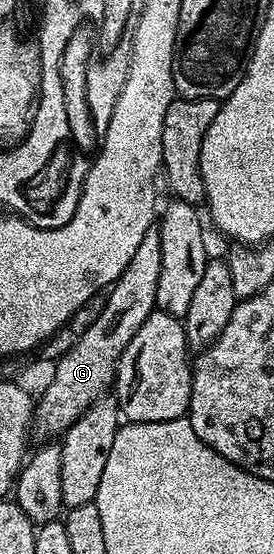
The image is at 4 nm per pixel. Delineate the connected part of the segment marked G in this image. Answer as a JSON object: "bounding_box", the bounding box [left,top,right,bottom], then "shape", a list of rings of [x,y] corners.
{"bounding_box":[34,228,162,435],"shape":[[[153,228],[142,236],[142,240],[138,243],[138,249],[134,251],[134,257],[130,259],[130,264],[126,264],[122,276],[118,276],[118,280],[113,282],[107,291],[105,307],[102,308],[102,312],[99,313],[94,324],[91,324],[90,328],[78,337],[78,342],[69,351],[55,359],[56,375],[51,380],[46,392],[42,392],[38,397],[34,406],[35,433],[37,430],[40,434],[63,435],[64,431],[70,429],[74,424],[74,420],[78,420],[78,416],[107,391],[104,389],[107,386],[109,389],[113,385],[116,376],[116,362],[120,358],[120,353],[124,351],[126,344],[130,344],[134,332],[138,332],[138,328],[152,315],[153,310],[157,309],[158,276],[161,272],[162,240],[159,229]]]}

